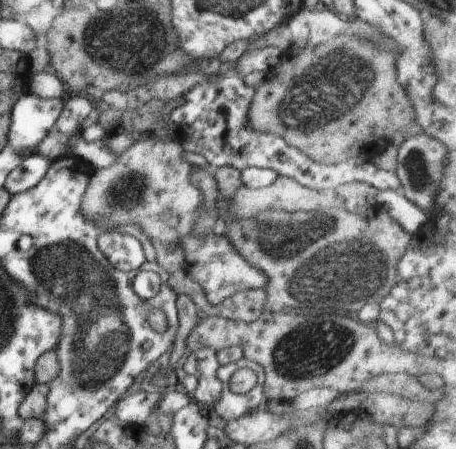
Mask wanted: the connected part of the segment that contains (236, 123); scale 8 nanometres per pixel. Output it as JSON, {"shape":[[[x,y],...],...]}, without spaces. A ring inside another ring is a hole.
{"shape":[[[237,72],[195,86],[186,93],[185,104],[177,106],[169,114],[171,134],[180,140],[183,148],[201,155],[216,170],[225,166],[232,166],[241,172],[249,167],[272,169],[277,174],[292,177],[302,186],[313,190],[335,189],[341,184],[355,181],[370,182],[379,190],[401,189],[396,172],[377,168],[373,160],[349,160],[340,165],[321,164],[307,158],[279,135],[259,134],[251,130],[247,114],[254,92]]]}

